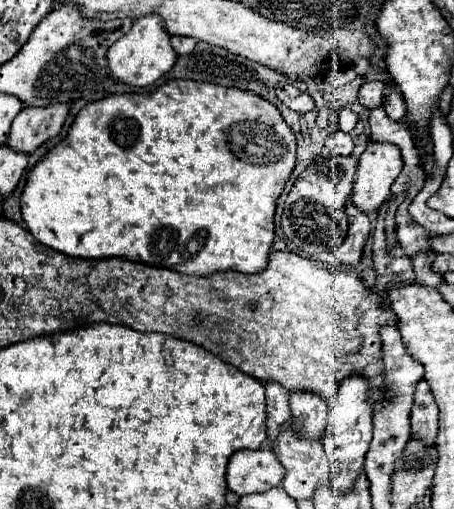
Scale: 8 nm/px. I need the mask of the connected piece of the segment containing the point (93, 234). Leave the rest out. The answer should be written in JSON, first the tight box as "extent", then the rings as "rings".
{"extent":[21,80,295,276],"rings":[[[169,80],[149,94],[113,94],[103,100],[87,104],[63,138],[45,158],[27,174],[27,184],[21,194],[21,214],[27,230],[37,242],[71,258],[101,260],[101,258],[125,258],[137,260],[161,268],[171,268],[189,276],[209,276],[213,272],[235,270],[243,274],[263,272],[273,240],[275,240],[275,208],[277,198],[283,192],[291,172],[295,168],[295,136],[283,122],[275,104],[263,100],[253,92],[239,88],[193,82],[193,80]]]}

